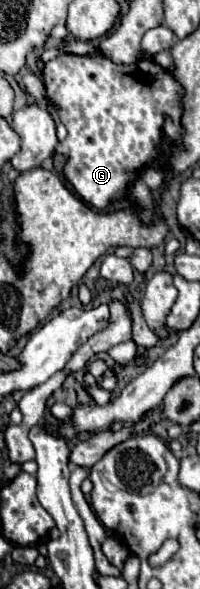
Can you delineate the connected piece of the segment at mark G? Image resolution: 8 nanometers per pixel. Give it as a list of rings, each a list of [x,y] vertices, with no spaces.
[[[102,53],[96,55],[58,55],[56,59],[44,63],[42,77],[44,77],[44,97],[56,109],[58,119],[66,125],[68,137],[56,147],[56,153],[66,157],[64,177],[76,191],[76,195],[92,205],[94,209],[102,211],[110,205],[110,201],[120,201],[126,195],[126,189],[134,185],[138,171],[156,159],[162,135],[164,135],[164,117],[172,117],[172,121],[180,127],[182,121],[182,97],[184,87],[160,65],[154,65],[154,71],[148,73],[148,61],[142,59],[142,75],[128,73],[122,65],[116,65],[112,59],[104,57]]]

